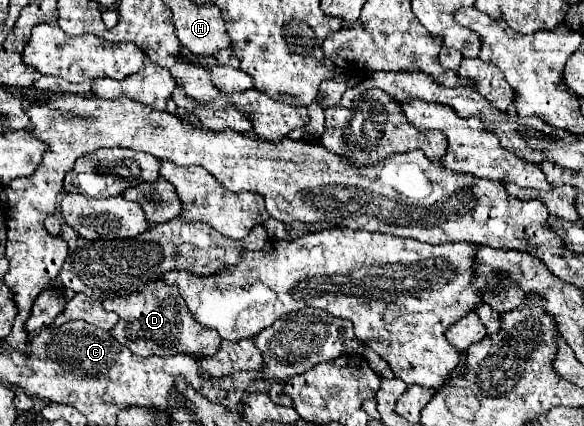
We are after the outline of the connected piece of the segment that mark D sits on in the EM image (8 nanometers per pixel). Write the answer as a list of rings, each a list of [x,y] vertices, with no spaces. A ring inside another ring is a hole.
[[[153,281],[153,285],[147,285],[145,289],[131,293],[129,297],[105,299],[103,309],[115,311],[119,315],[119,323],[111,329],[113,337],[117,337],[117,341],[123,341],[125,347],[129,347],[135,355],[143,359],[169,357],[177,353],[207,357],[217,353],[221,343],[221,337],[213,333],[213,329],[197,325],[189,309],[185,309],[185,301],[177,293],[177,289],[169,289],[169,285],[165,285],[163,281]]]

